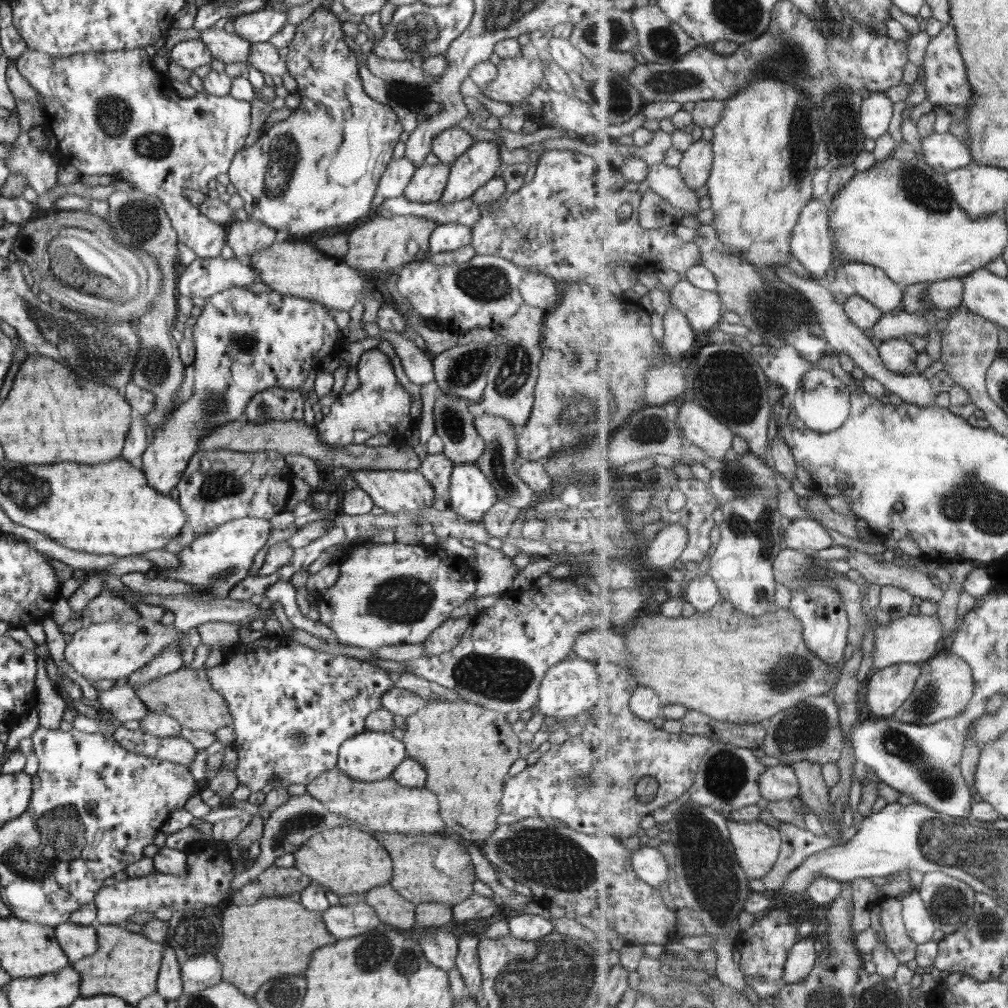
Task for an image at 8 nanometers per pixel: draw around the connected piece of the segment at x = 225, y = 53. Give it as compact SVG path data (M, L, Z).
M208 28L200 30L200 39L206 44L212 58L222 60L225 64L232 62L242 62L248 65L250 58L250 46L252 43L234 32L226 32L226 30L216 30L216 28Z

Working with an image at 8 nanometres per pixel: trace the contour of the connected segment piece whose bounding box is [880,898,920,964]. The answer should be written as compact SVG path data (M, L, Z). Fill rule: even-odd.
M889 899L882 909L880 922L887 935L887 944L900 957L902 963L917 961L920 944L910 935L907 928L903 900Z

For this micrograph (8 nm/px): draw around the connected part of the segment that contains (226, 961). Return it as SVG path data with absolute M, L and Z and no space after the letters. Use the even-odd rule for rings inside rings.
M263 898L252 905L227 903L218 911L223 927L222 943L217 950L223 969L221 980L234 984L246 996L254 996L264 982L276 976L306 972L314 950L338 941L326 929L322 914L308 911L289 898Z

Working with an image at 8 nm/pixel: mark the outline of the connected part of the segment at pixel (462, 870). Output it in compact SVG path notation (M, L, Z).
M375 832L374 837L384 845L393 860L394 874L390 880L393 889L415 906L423 903L441 903L453 908L470 899L474 893L472 884L477 879L475 868L468 851L460 842L426 832Z

